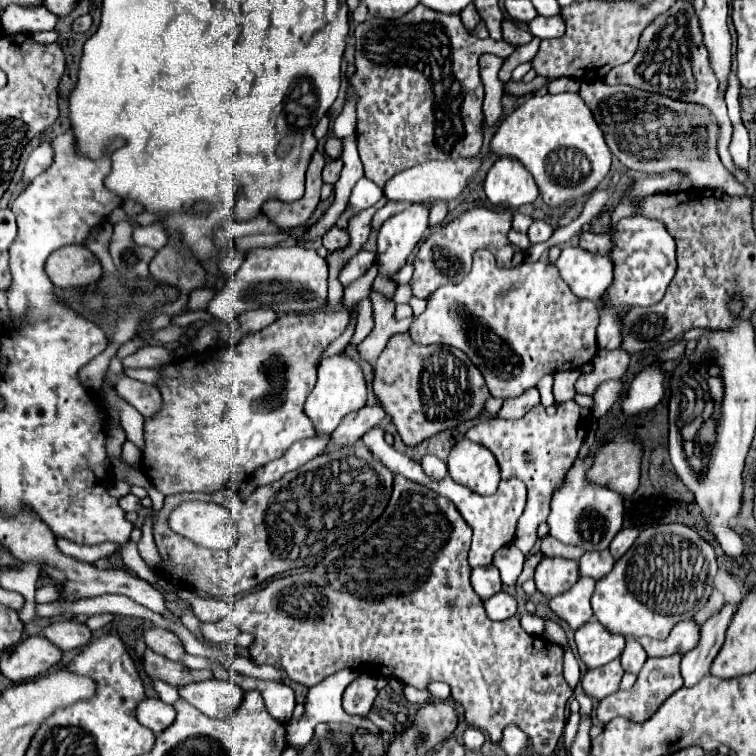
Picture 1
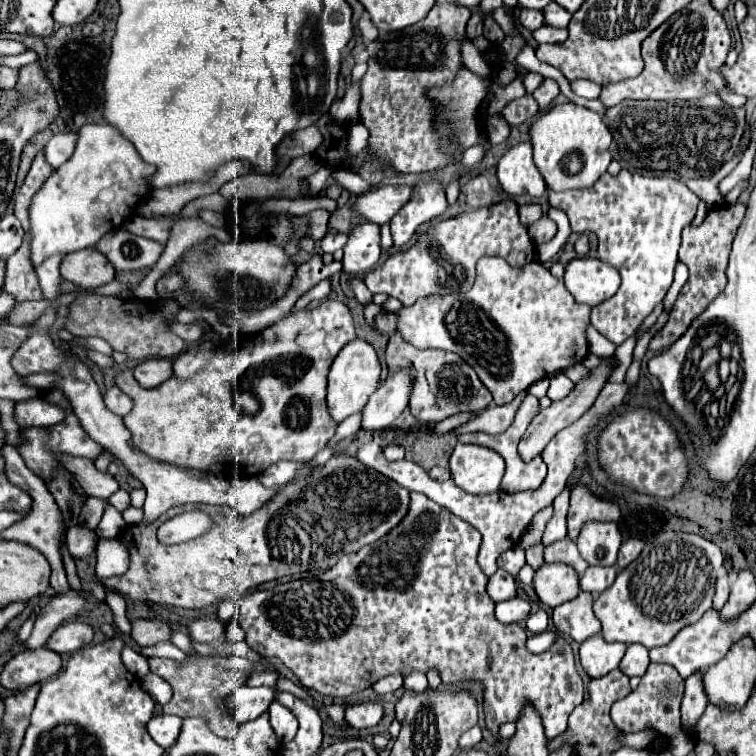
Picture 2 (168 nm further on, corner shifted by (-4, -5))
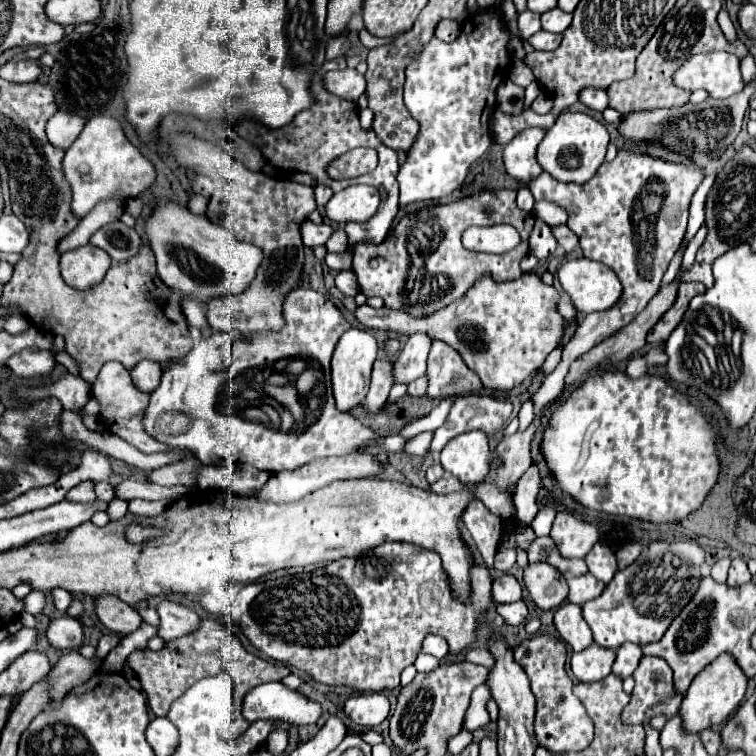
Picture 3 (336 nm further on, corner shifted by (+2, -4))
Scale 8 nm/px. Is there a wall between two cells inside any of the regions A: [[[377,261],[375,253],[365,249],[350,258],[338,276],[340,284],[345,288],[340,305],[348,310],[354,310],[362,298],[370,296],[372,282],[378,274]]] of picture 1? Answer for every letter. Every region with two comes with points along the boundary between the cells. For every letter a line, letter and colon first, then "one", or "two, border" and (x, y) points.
A: two, border (374, 258), (371, 266), (345, 288)

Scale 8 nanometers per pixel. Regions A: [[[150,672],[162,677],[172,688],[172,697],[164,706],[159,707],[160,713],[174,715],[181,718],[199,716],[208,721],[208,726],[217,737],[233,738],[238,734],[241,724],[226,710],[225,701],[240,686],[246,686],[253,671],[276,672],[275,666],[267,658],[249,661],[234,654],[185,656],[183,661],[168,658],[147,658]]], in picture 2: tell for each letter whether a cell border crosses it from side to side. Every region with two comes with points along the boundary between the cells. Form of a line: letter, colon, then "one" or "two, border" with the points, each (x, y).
A: one

